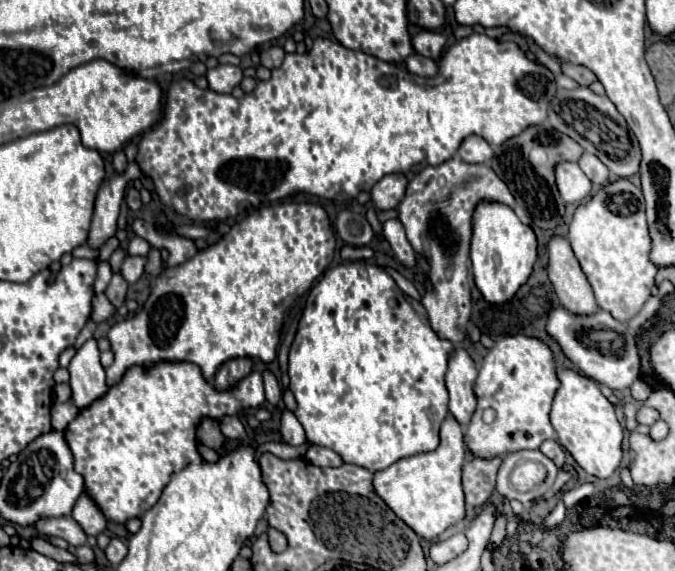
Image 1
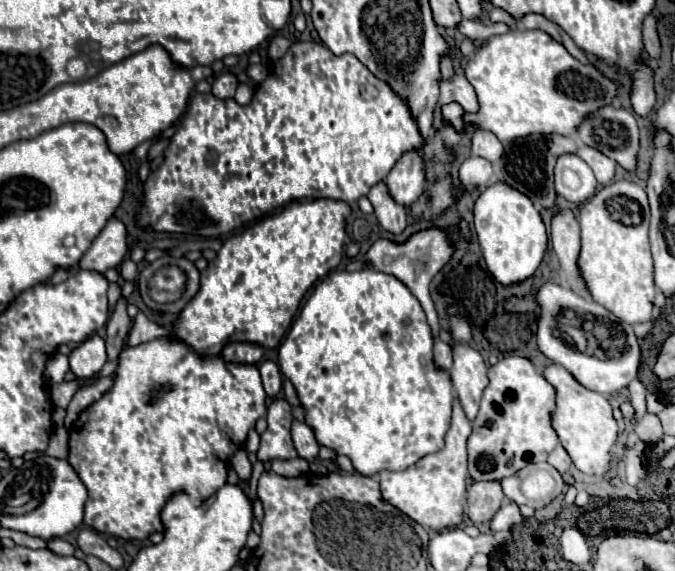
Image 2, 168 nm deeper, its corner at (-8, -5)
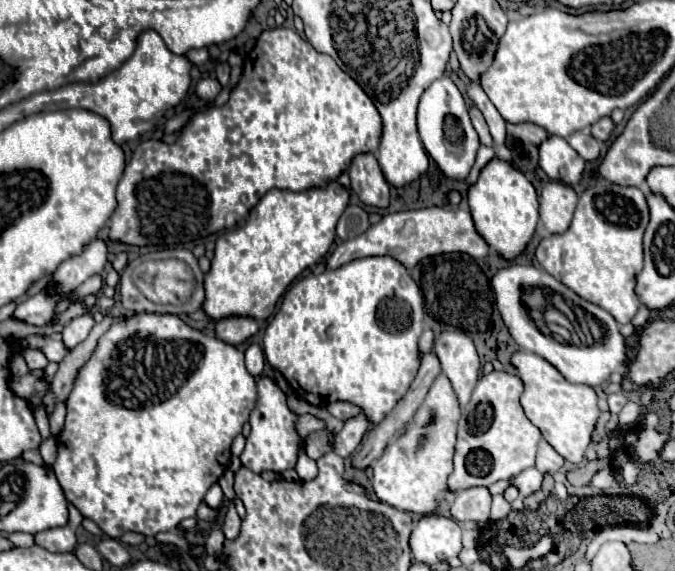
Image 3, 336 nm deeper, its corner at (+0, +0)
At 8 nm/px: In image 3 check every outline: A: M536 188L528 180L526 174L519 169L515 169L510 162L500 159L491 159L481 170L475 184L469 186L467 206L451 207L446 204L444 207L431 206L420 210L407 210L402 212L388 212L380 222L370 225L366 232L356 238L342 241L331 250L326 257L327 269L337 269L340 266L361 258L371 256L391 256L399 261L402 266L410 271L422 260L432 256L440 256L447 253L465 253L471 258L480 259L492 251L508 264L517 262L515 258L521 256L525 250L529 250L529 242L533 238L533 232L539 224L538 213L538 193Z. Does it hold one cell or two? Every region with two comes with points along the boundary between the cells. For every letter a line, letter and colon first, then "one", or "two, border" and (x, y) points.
A: two, border (469, 208), (475, 230), (490, 250)

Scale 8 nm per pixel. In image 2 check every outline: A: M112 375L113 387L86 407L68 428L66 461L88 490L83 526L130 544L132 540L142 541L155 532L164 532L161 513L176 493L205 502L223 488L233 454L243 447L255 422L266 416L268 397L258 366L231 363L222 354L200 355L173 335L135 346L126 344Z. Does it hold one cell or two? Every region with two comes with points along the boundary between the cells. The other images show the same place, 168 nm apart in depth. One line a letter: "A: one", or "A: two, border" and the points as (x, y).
A: one

